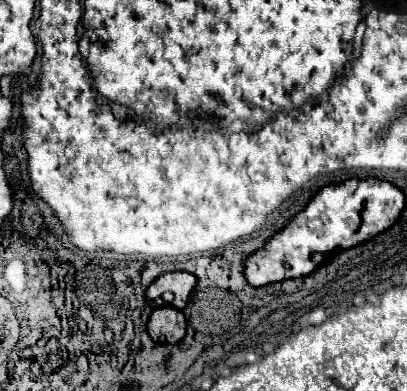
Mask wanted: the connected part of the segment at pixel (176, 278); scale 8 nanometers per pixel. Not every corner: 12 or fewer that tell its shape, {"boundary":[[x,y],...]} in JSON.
{"boundary":[[168,272],[150,284],[146,298],[160,306],[164,292],[182,310],[198,284],[190,272]]}

